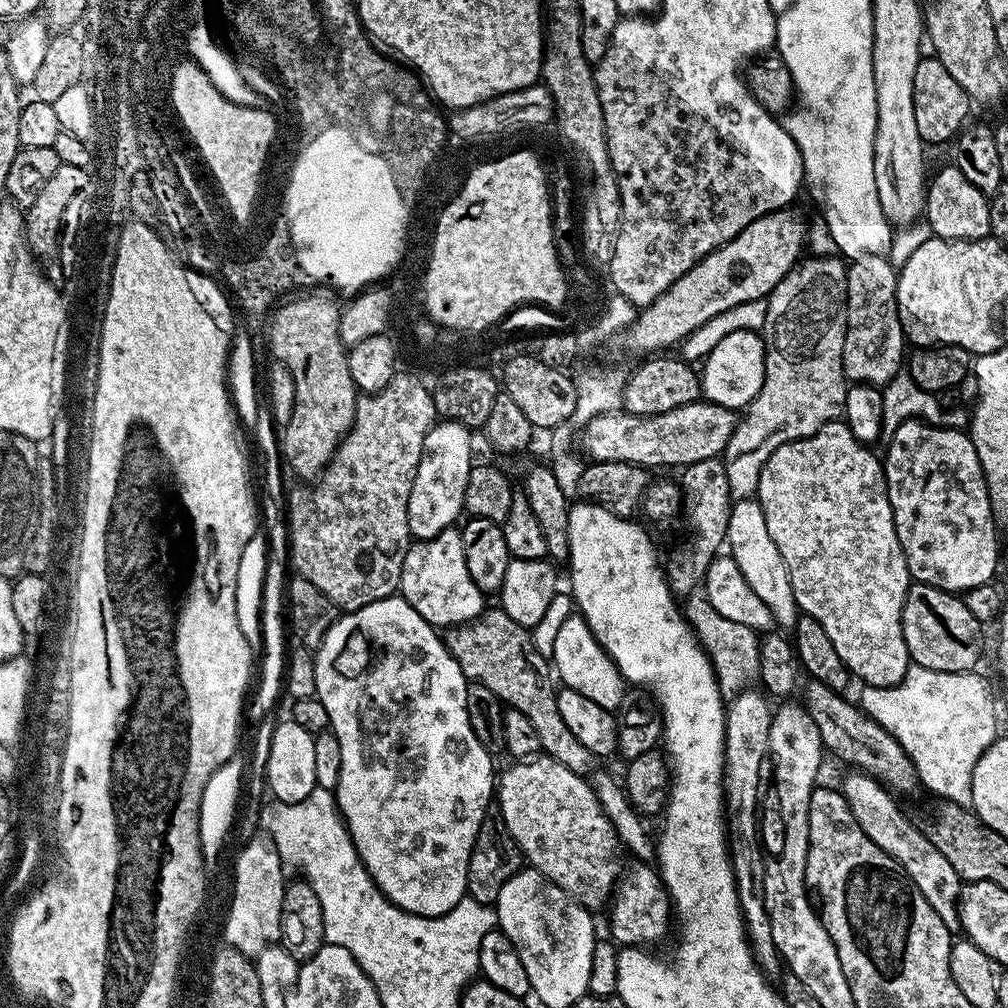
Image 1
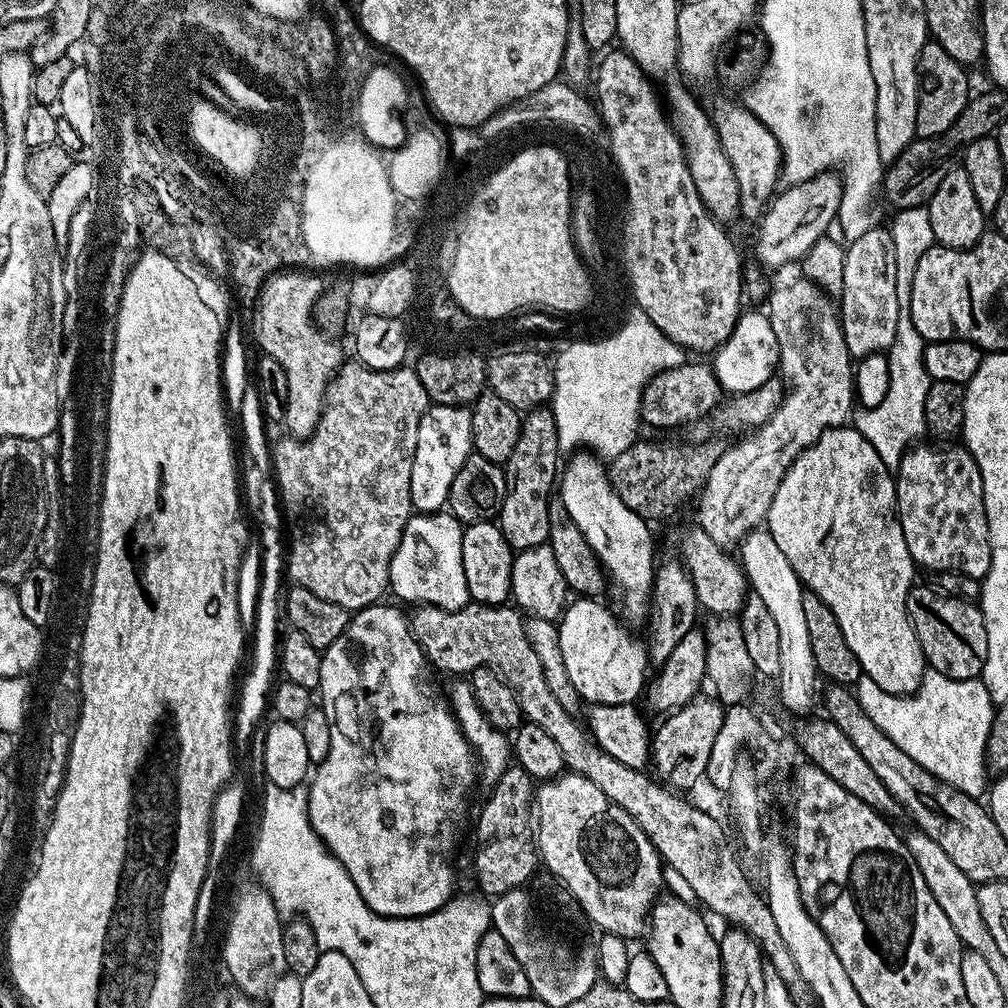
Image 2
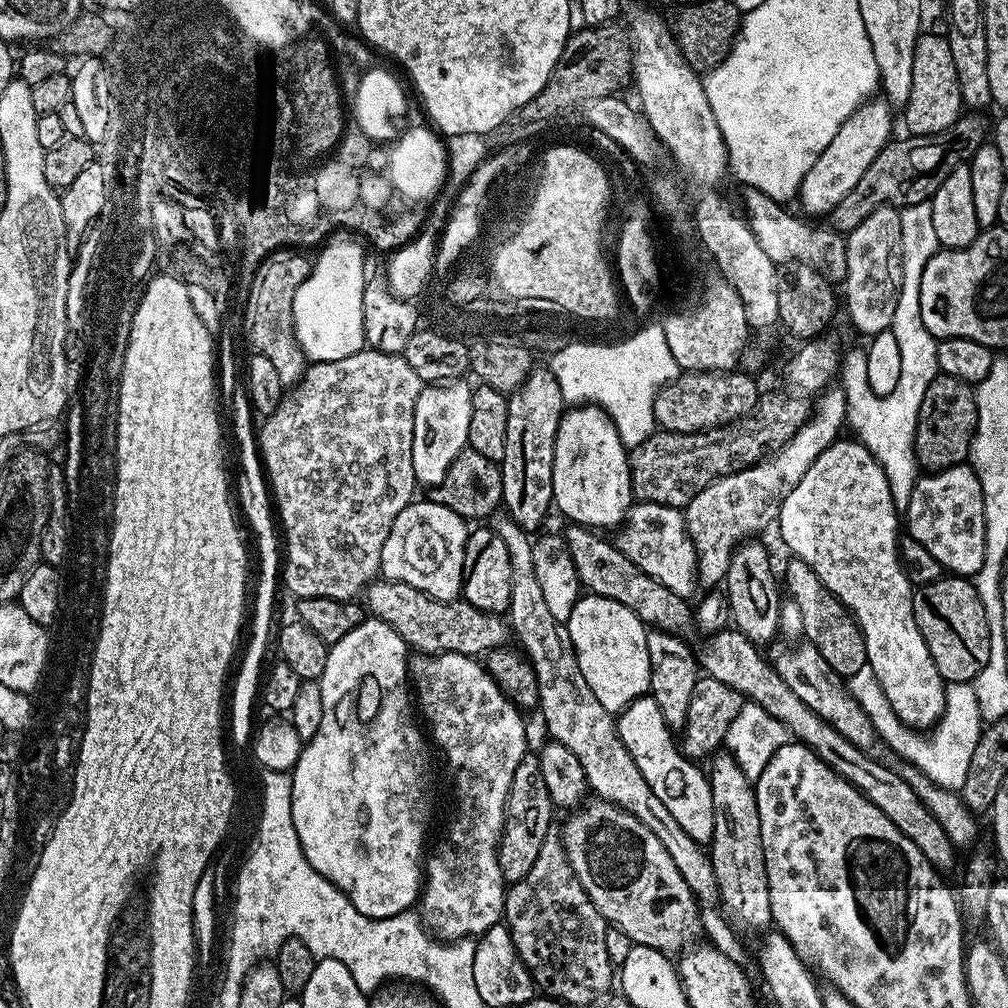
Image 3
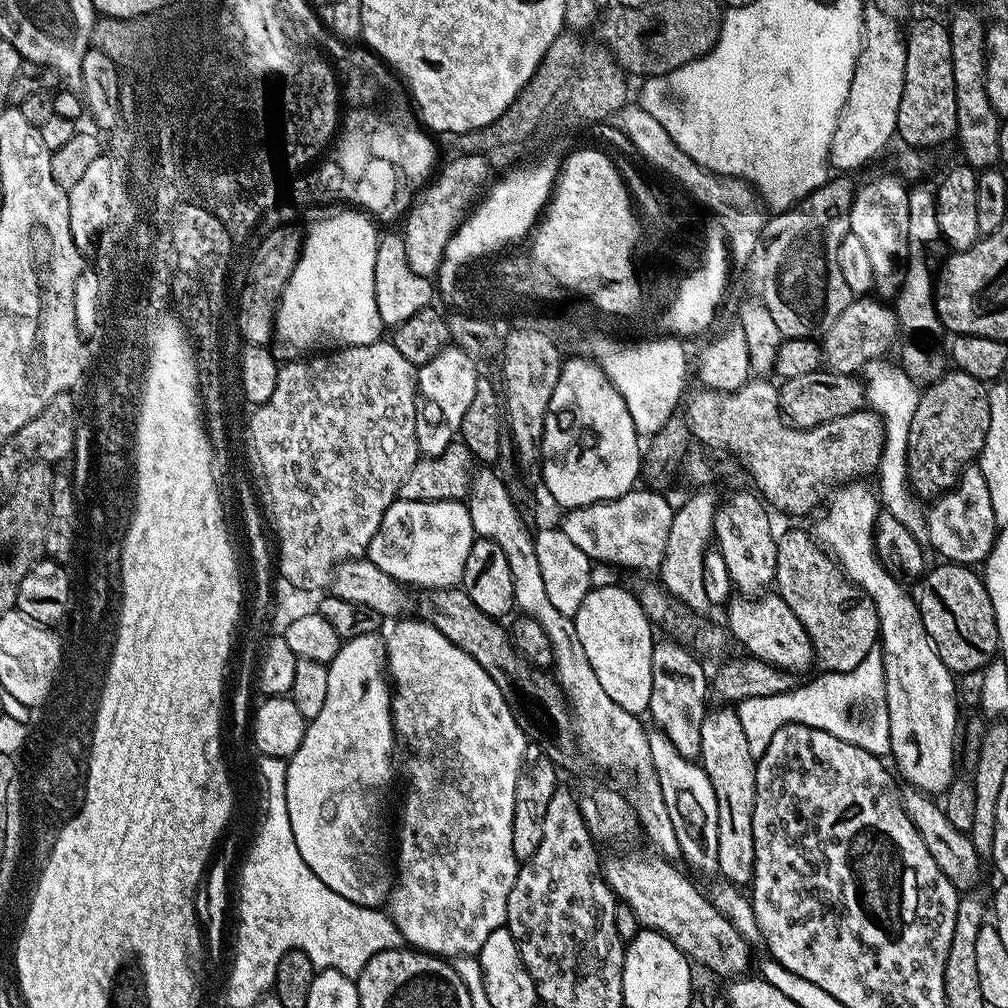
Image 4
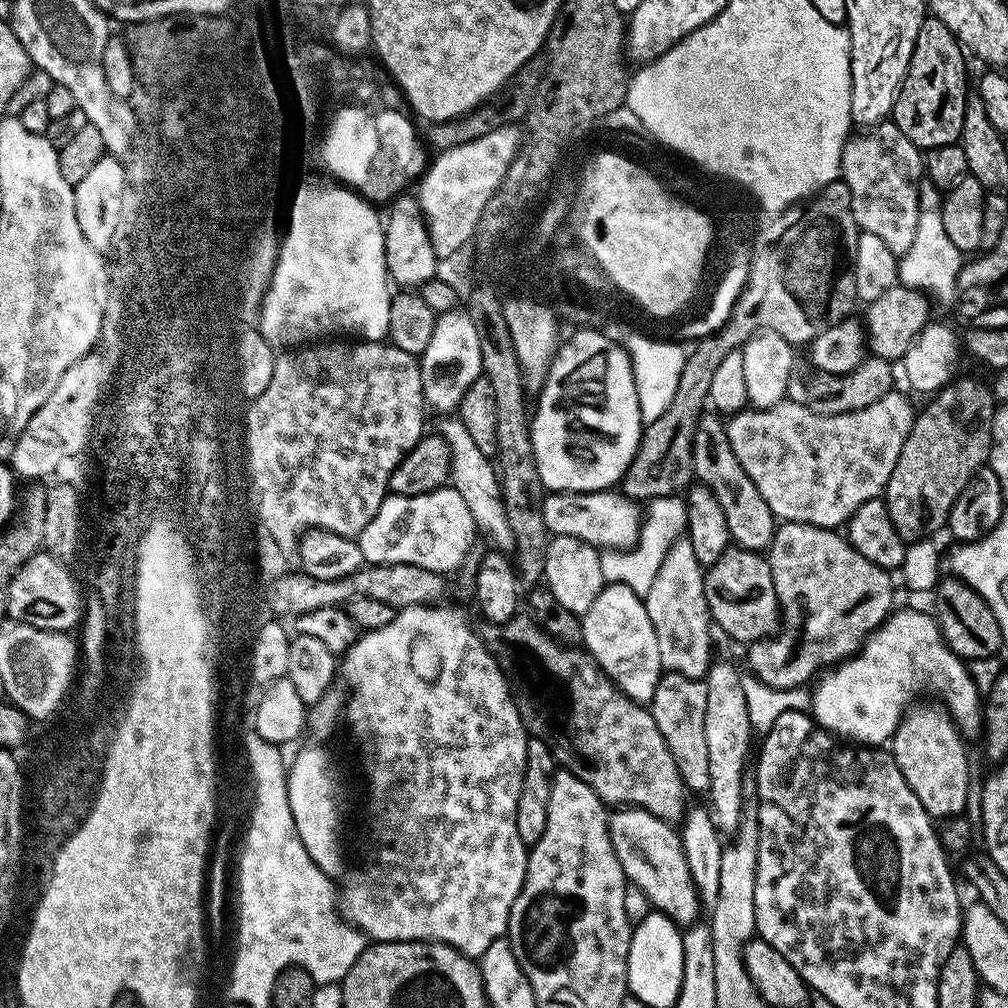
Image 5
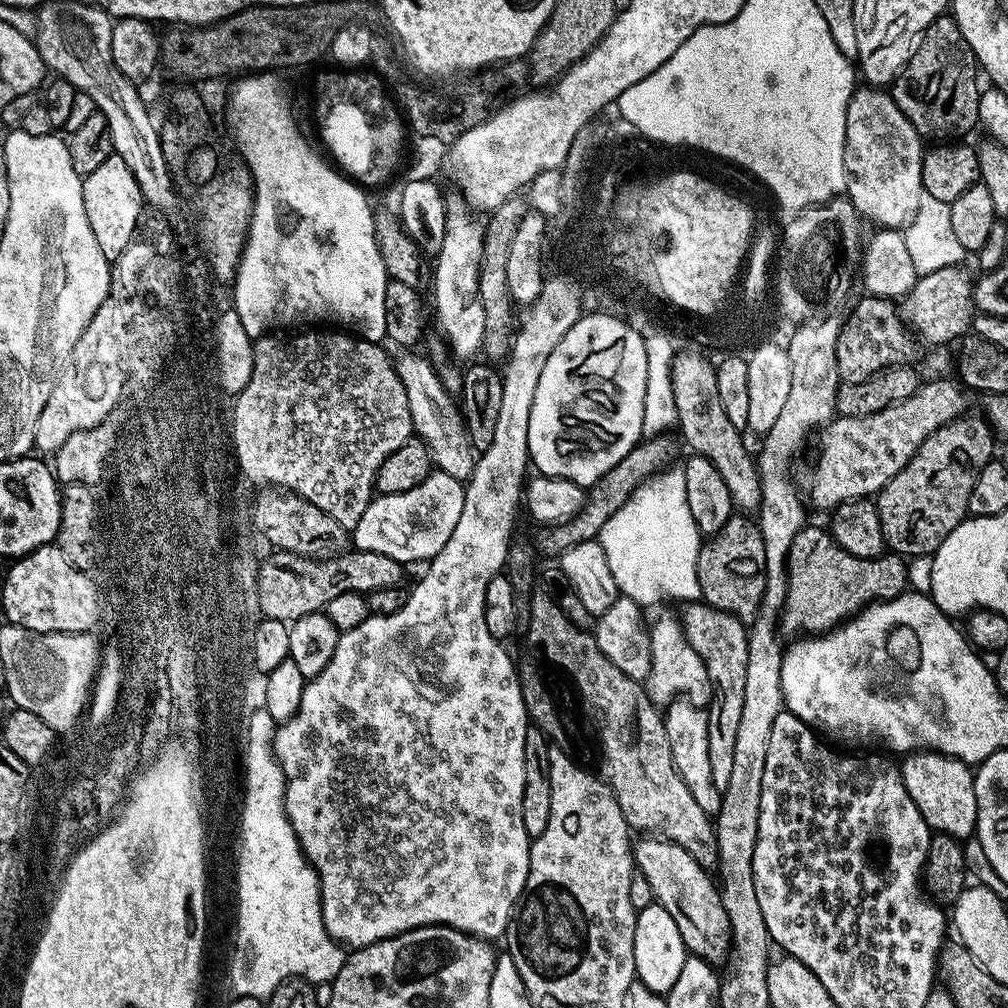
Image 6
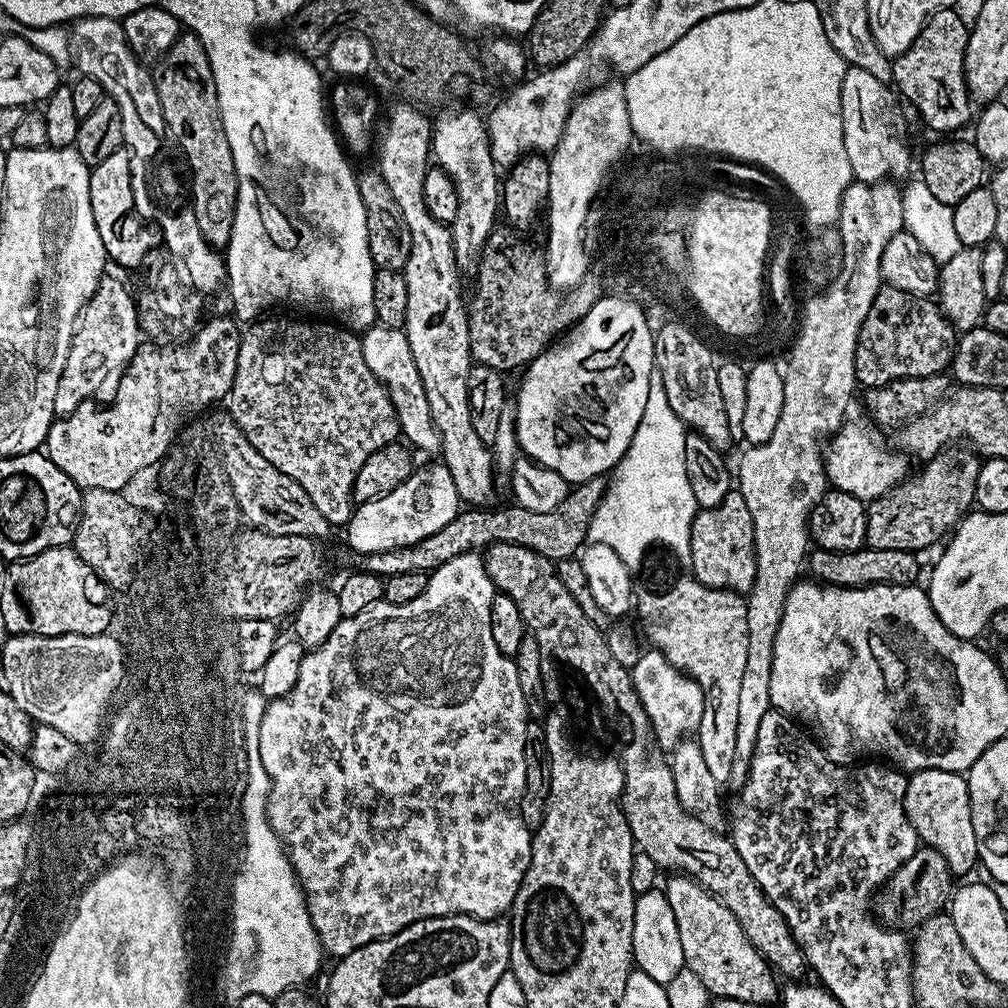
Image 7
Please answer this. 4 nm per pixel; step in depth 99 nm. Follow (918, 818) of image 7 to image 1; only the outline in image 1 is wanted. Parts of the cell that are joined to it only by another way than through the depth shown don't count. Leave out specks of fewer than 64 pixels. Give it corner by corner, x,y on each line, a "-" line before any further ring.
831,420
808,437
778,446
762,466
756,496
766,514
766,530
786,562
796,607
826,630
838,658
853,677
870,687
894,687
903,682
910,663
902,638
902,606
910,577
890,510
884,466
867,443
860,443
840,420

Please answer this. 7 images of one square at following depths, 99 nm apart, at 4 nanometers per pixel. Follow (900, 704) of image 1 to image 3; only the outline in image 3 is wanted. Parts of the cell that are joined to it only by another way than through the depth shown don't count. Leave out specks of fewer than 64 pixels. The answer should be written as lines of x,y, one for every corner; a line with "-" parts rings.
864,664
857,674
847,679
848,690
876,728
877,737
902,760
906,760
922,770
936,784
943,788
959,791
965,785
967,771
970,768
971,755
978,744
978,738
984,729
978,698
970,682
952,683
945,687
944,710
936,727
926,738
921,731
906,726
886,699
886,694
873,672
873,668

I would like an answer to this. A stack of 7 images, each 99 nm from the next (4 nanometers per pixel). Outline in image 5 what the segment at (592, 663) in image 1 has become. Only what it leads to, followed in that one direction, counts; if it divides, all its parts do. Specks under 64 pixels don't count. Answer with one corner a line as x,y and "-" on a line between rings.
607,583
589,610
581,617
582,644
597,664
634,701
651,703
664,671
659,657
658,638
643,599
628,586

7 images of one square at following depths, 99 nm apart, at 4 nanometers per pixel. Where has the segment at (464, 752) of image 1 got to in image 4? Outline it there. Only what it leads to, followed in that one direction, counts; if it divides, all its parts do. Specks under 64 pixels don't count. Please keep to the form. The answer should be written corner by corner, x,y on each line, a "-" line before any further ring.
379,635
363,636
353,640
343,641
338,654
332,659
332,663
327,665
329,682
326,691
326,702
323,703
322,710
318,716
307,721
305,736
298,746
298,750
287,761
285,778
286,788
286,809
290,814
290,828
294,834
294,841
297,842
298,853
302,854
302,859
306,866
314,872
334,893
340,894
352,904
358,904
361,908
381,907
380,903
389,896
394,888
394,872
388,869
388,860
384,857
384,824
380,821
380,812
376,809
376,803
380,800
380,791
392,780
392,751
398,748
398,737
396,730
392,726
392,689
389,677
386,675
386,644

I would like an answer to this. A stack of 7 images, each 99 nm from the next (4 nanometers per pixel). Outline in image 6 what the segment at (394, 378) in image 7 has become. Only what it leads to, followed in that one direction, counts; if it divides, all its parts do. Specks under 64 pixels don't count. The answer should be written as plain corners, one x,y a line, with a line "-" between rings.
408,350
404,356
396,356
394,363
396,373
402,378
406,386
406,400
410,402
410,418
412,431
424,441
428,453
432,456
432,463
439,471
450,474
450,478
461,482
467,481
472,475
478,455
472,447
468,431
464,429
464,418
461,409
454,401
453,393
447,392
440,380
440,373
428,360
415,356
415,351

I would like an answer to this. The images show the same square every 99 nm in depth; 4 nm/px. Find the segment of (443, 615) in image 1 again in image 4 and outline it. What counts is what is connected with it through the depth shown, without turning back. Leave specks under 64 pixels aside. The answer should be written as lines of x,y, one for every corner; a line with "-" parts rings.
396,499
386,510
374,538
366,553
378,570
390,574
390,578
400,581
405,586
417,584
420,590
437,588
455,588
464,579
466,558
472,549
474,533
468,505
464,500
435,500
435,502
414,502

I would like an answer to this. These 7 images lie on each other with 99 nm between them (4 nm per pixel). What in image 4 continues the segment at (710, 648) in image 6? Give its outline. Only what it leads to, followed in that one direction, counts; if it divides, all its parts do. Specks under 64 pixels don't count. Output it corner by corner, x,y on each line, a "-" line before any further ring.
720,706
717,712
709,711
702,722
702,746
698,757
704,773
714,786
718,798
718,872
723,879
737,886
744,886
752,879
754,866
754,802
756,801
756,761
748,749
737,709

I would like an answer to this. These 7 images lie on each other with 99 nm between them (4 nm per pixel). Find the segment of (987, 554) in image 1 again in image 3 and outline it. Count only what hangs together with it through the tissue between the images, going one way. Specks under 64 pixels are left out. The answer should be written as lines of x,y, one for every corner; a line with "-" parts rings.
967,463
955,464
952,468
942,468
931,474
921,475
914,486
914,494
910,494
906,515
908,515
908,524
906,520
907,535
921,543
938,560
944,570
965,578
975,577
976,572
982,570
982,558
986,554
986,522
984,521
984,503
982,502
982,482
978,482
978,474

